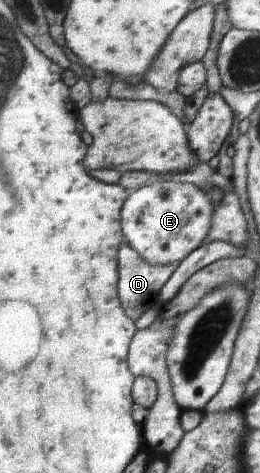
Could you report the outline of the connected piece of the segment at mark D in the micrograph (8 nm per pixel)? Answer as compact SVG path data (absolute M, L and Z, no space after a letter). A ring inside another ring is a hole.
M122 240L118 248L117 261L118 300L125 315L136 321L158 298L160 289L176 270L176 264L146 264L146 260L142 260L126 240Z

